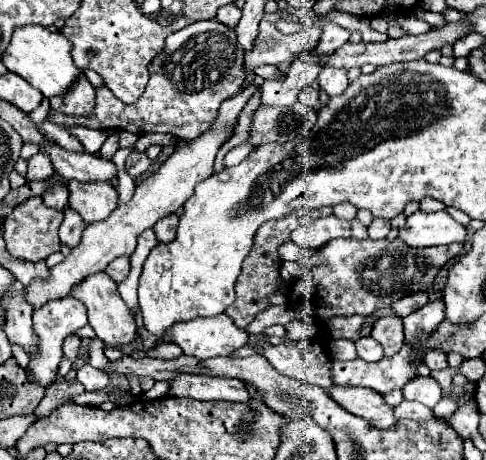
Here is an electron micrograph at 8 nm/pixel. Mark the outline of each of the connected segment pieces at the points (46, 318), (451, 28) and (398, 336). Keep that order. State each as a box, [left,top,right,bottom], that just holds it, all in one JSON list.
[[30,296,88,386],[324,22,460,68],[370,318,404,356]]

